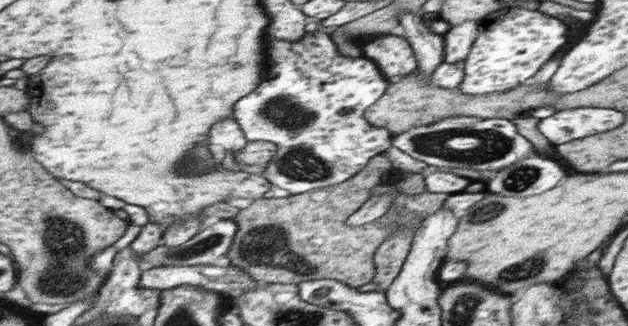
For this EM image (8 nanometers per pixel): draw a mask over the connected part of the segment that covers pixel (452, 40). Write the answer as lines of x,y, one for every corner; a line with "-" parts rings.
466,20
459,25
454,25
443,34
445,44
444,61
448,63
463,62
478,36
480,24
474,20

